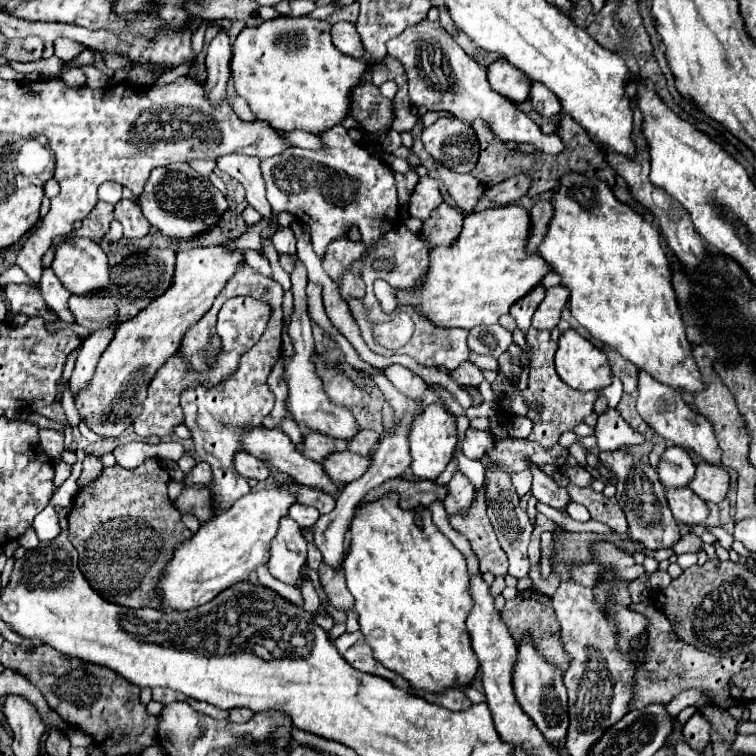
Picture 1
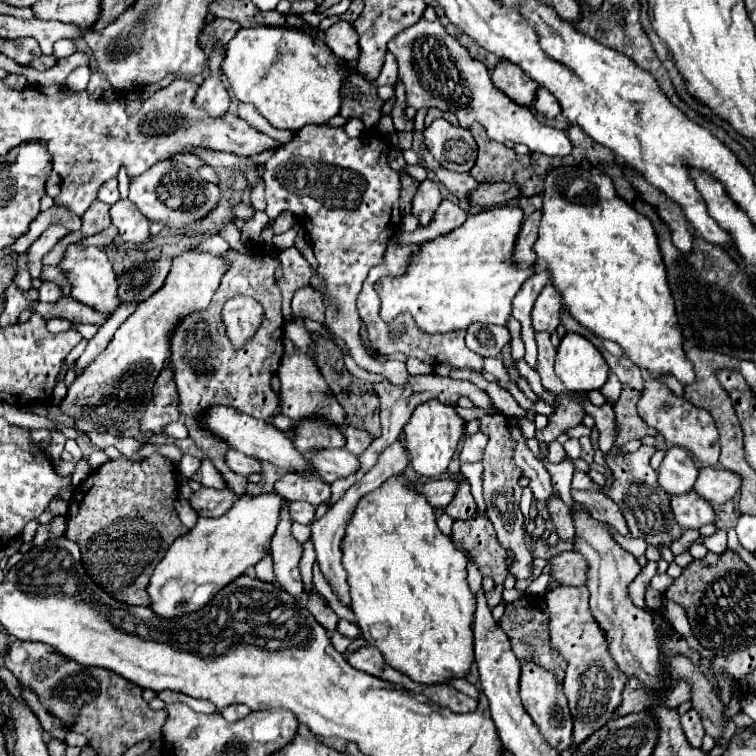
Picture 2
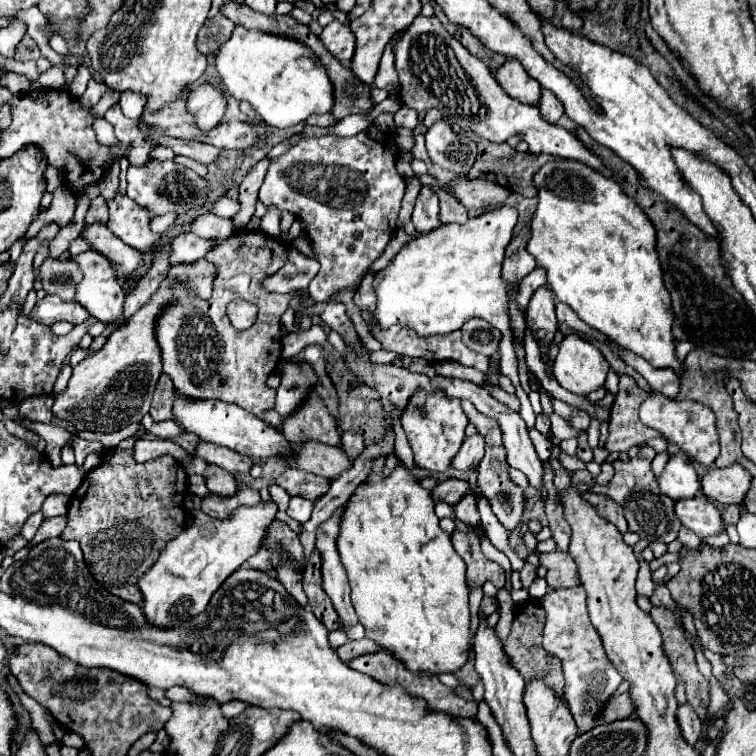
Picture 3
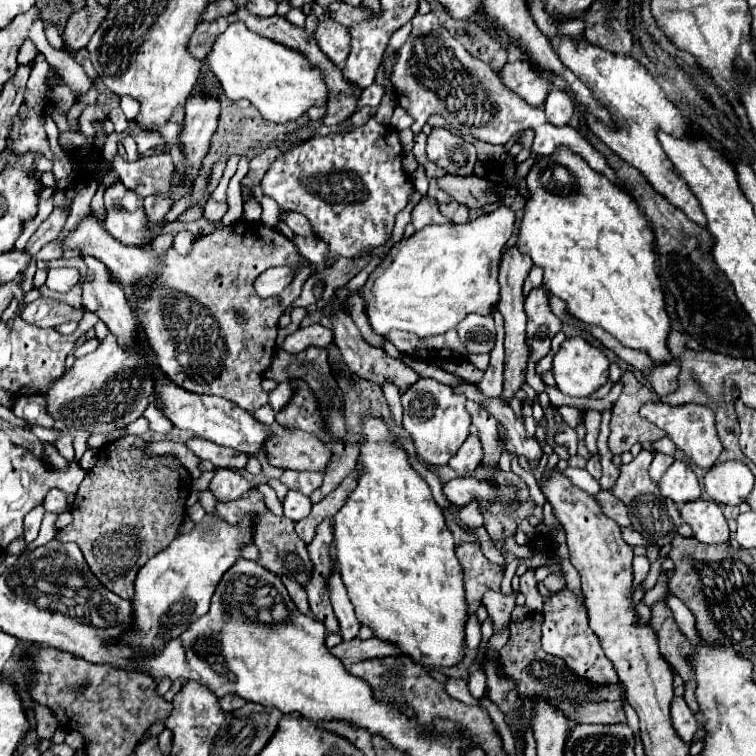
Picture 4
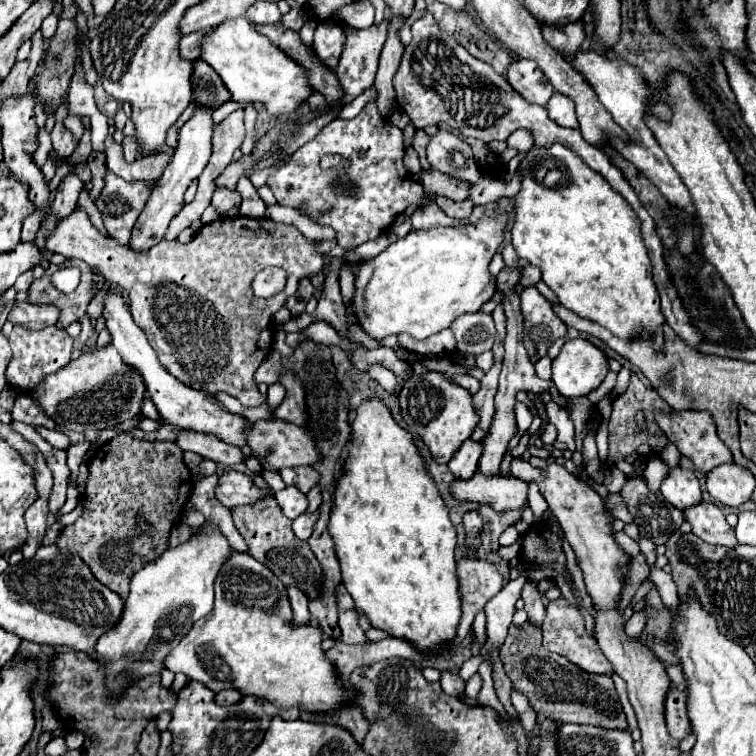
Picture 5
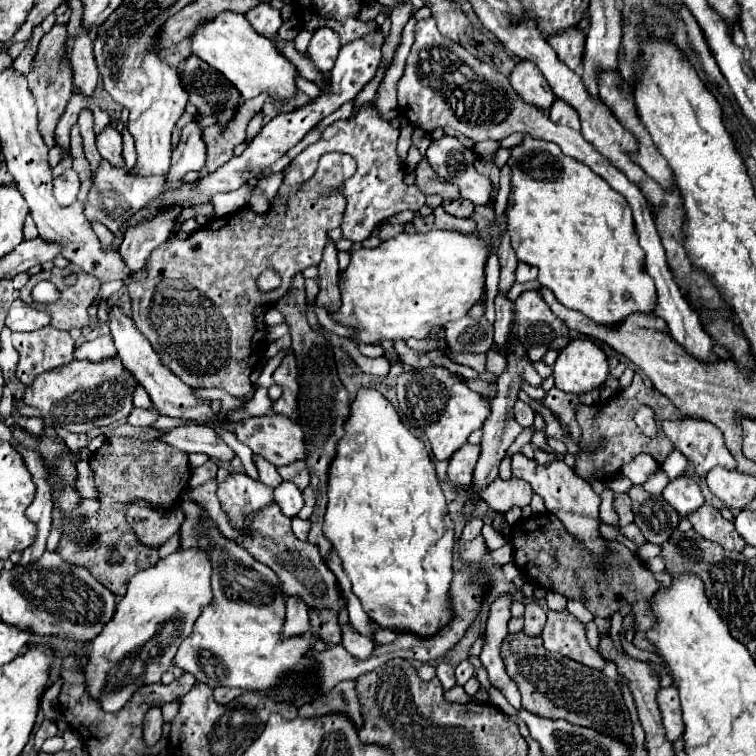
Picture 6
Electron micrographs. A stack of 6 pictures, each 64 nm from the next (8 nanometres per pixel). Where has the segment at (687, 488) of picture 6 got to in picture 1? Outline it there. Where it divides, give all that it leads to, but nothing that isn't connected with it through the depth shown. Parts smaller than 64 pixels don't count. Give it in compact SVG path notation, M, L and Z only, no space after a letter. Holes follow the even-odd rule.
M670 446L662 454L656 470L664 488L684 488L694 480L696 466L684 448Z

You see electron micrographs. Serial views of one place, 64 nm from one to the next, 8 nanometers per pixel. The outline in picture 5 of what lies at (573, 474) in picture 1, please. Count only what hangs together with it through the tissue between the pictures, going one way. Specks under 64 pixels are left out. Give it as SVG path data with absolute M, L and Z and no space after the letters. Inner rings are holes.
M628 478L626 486L620 492L634 522L640 528L640 536L652 540L656 546L666 544L672 532L678 532L684 514L660 496L660 492L648 492L648 486L642 478Z

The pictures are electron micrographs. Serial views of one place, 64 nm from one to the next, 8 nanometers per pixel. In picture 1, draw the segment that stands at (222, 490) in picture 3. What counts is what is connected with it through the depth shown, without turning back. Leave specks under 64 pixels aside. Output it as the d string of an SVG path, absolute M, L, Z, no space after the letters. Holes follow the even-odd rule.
M198 462L198 464L192 468L192 472L188 472L188 474L184 476L184 482L186 482L188 486L194 486L194 484L210 486L210 484L212 484L212 470L210 470L210 466L208 466L206 462Z

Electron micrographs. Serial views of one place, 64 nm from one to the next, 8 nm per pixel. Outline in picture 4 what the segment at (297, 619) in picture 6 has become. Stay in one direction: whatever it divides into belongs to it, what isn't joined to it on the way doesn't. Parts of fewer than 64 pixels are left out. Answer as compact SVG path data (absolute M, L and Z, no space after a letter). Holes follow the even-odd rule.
M284 580L284 586L286 586L286 590L288 590L288 594L290 594L292 602L296 604L296 608L298 608L302 614L308 614L308 612L310 612L310 608L308 608L306 590L304 590L300 584L296 584L294 580Z

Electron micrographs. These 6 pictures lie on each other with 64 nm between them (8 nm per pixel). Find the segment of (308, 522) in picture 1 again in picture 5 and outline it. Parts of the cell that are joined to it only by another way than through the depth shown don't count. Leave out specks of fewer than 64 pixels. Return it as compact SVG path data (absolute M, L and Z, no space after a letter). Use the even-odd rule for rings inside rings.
M286 486L284 490L274 492L274 498L278 500L284 516L290 518L290 520L294 520L296 516L304 514L304 510L306 510L306 506L308 506L306 496L304 496L296 486Z

